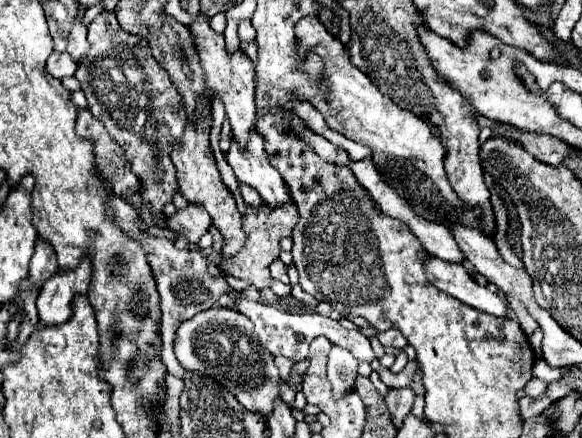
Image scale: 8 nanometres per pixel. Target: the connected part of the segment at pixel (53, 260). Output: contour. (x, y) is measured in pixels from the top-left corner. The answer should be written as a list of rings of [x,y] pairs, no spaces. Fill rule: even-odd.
[[[37,236],[35,242],[35,254],[31,258],[31,280],[41,286],[47,278],[51,278],[57,272],[57,254],[53,250],[53,246],[49,246],[45,240],[41,240],[41,236]]]

